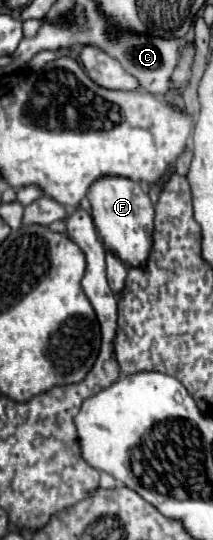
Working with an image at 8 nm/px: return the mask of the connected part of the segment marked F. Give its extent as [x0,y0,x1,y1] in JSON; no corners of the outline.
[88,175,154,265]

